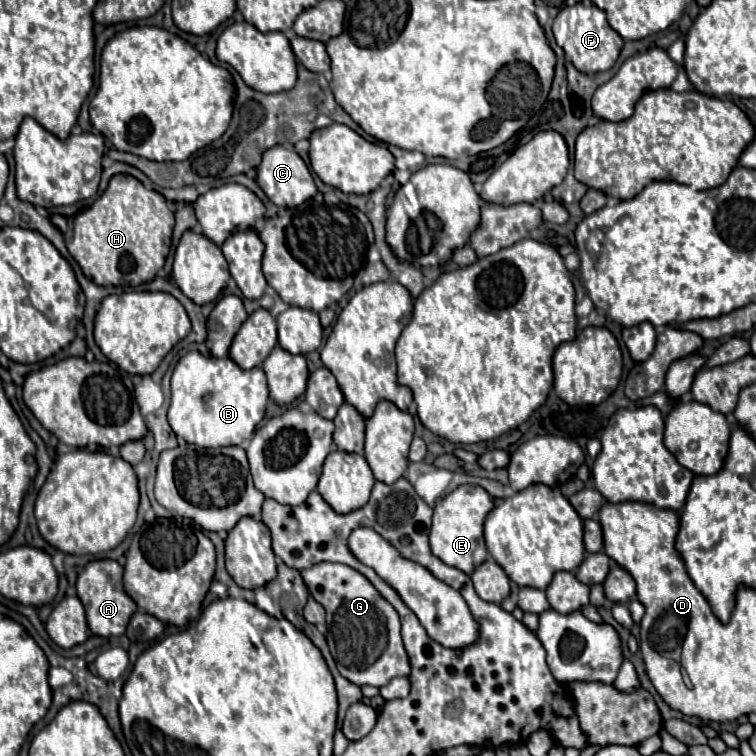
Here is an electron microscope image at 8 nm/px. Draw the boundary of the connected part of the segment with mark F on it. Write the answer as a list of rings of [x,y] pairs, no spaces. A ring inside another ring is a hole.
[[[576,3],[574,7],[566,7],[562,9],[552,25],[556,43],[564,49],[566,59],[574,63],[574,67],[582,73],[600,73],[600,71],[608,71],[622,49],[622,37],[618,33],[614,33],[614,29],[610,29],[608,21],[606,21],[606,13],[602,9],[598,9],[596,5],[582,5]]]

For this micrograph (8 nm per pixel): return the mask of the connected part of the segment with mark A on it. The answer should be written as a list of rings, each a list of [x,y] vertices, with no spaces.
[[[112,559],[88,563],[76,581],[78,599],[86,609],[86,619],[92,635],[98,637],[118,637],[126,631],[130,617],[136,611],[136,603],[122,589],[122,567]]]

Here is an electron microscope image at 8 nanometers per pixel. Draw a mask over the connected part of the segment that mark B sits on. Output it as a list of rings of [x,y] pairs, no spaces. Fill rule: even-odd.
[[[198,351],[184,355],[172,373],[172,401],[168,423],[178,437],[202,449],[244,445],[262,421],[268,403],[268,385],[262,369],[242,371],[232,359],[204,357]],[[210,395],[206,401],[204,397]]]

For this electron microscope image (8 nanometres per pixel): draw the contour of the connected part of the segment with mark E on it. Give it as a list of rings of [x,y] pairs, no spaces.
[[[462,485],[454,489],[450,495],[446,495],[444,499],[440,499],[434,507],[434,519],[430,529],[432,553],[438,559],[442,559],[446,565],[460,569],[466,575],[472,575],[472,571],[478,565],[482,565],[488,557],[482,527],[492,507],[494,507],[494,501],[482,487],[470,487],[470,485]]]

